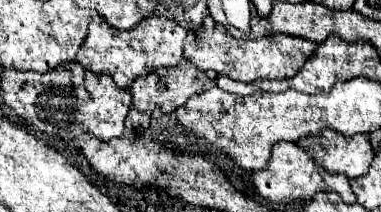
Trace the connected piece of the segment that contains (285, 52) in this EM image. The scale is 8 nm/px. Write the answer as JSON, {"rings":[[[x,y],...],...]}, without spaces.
{"rings":[[[206,18],[198,30],[188,32],[184,42],[184,56],[190,62],[194,62],[194,66],[198,66],[200,70],[216,70],[218,74],[226,74],[232,80],[254,82],[262,78],[268,80],[292,78],[304,66],[306,58],[314,52],[314,48],[316,48],[314,42],[288,34],[264,36],[258,40],[238,40],[230,36],[212,18]]]}

